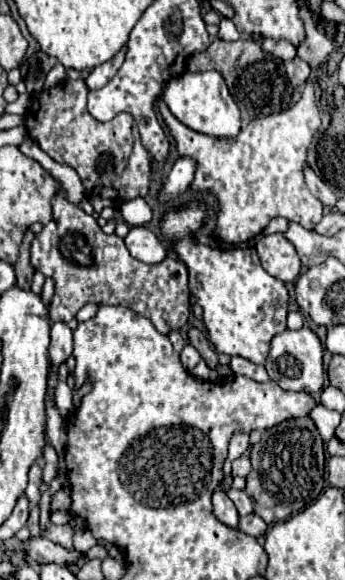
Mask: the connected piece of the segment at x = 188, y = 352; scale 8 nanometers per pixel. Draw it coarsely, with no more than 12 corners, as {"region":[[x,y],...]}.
{"region":[[190,344],[180,354],[187,371],[198,364],[200,354]]}

